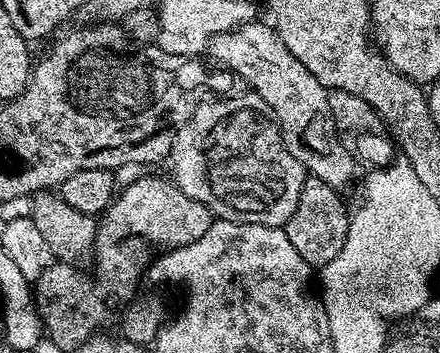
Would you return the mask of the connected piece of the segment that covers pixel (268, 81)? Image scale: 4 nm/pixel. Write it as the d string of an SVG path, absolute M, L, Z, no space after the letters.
M262 20L248 21L240 25L238 29L232 29L225 33L217 33L209 42L209 54L215 61L220 61L224 70L243 77L255 88L255 93L272 109L273 120L279 126L279 134L287 145L287 150L294 155L310 176L329 183L329 187L340 191L351 181L355 173L356 160L350 149L338 147L339 149L319 149L323 141L315 137L310 149L303 140L311 129L311 124L322 114L327 107L328 90L318 81L315 76L305 67L293 51L285 45L281 35L270 24L262 25Z

